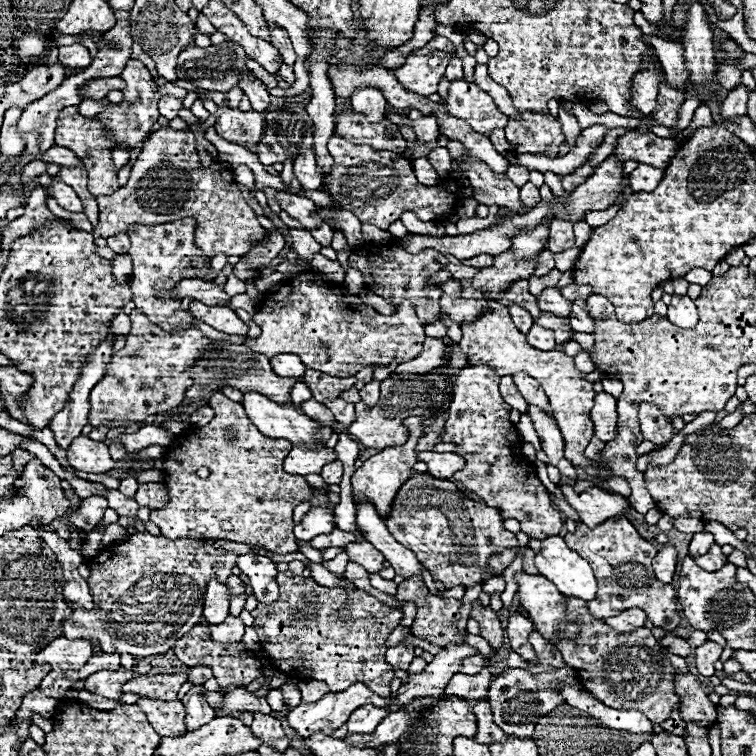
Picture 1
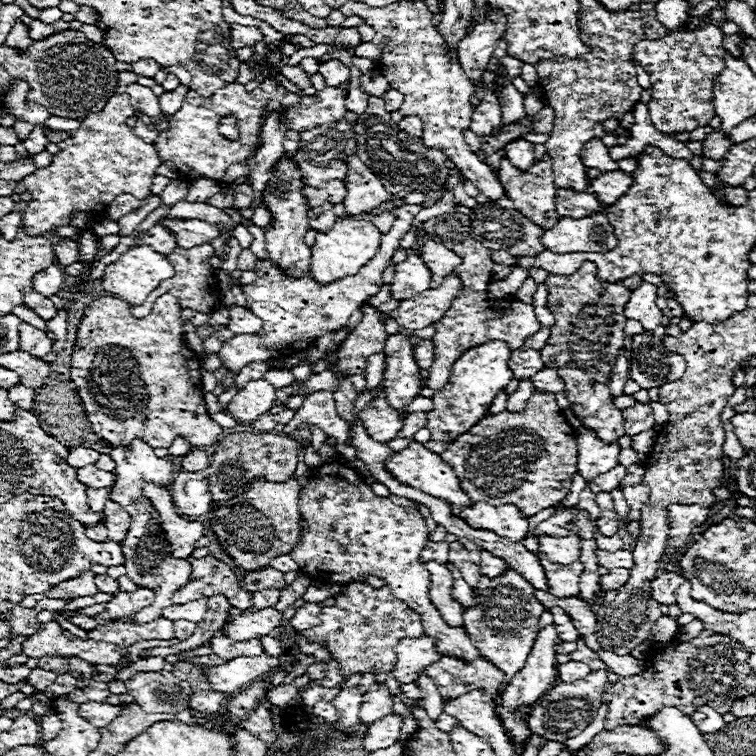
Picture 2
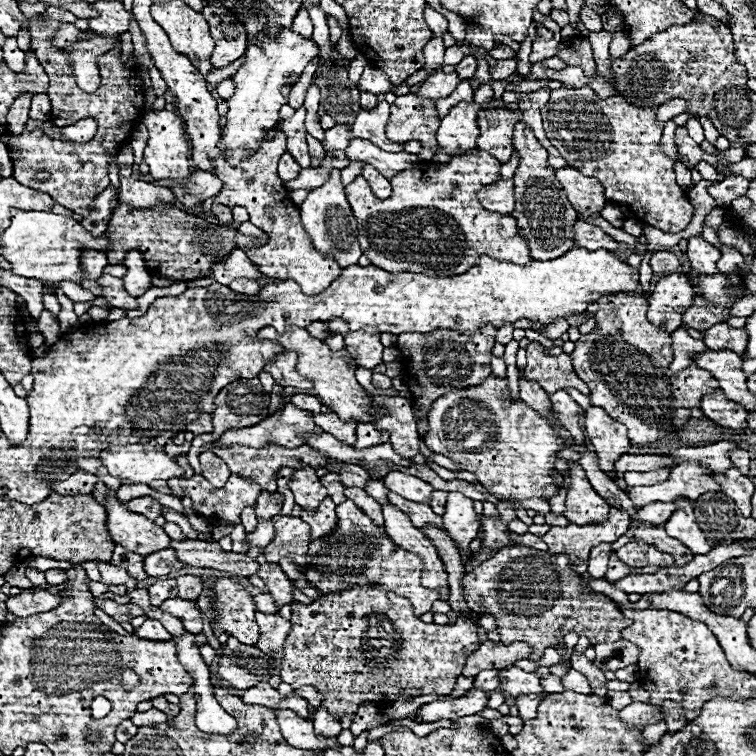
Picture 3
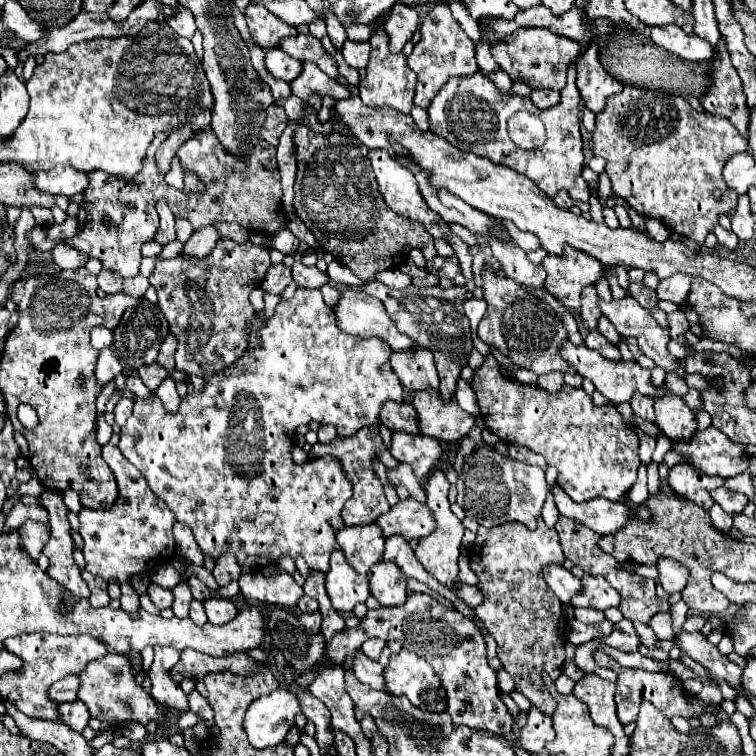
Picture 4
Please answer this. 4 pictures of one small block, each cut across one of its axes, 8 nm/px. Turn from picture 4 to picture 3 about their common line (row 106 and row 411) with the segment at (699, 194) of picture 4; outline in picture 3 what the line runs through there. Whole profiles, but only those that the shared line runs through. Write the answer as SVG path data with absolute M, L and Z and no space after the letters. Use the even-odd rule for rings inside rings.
M602 296L600 298L600 310L596 312L596 328L590 334L580 336L576 342L572 356L572 364L576 374L588 384L590 388L590 400L592 406L604 408L608 416L628 426L628 438L630 442L638 446L646 446L650 442L662 440L682 428L692 418L692 408L700 408L702 396L716 392L718 382L710 372L702 372L702 368L694 368L690 364L682 372L670 372L670 362L674 358L672 354L672 340L668 332L658 330L652 326L646 318L648 312L648 300L640 296Z

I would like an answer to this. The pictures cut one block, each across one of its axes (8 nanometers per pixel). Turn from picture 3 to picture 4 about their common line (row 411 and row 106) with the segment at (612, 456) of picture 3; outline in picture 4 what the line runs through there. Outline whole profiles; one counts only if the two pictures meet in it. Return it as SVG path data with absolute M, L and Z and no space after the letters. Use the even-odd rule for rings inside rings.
M590 42L582 52L576 62L576 72L576 86L584 104L592 112L600 112L606 106L606 98L622 90L622 84L602 68L600 48L596 42Z

